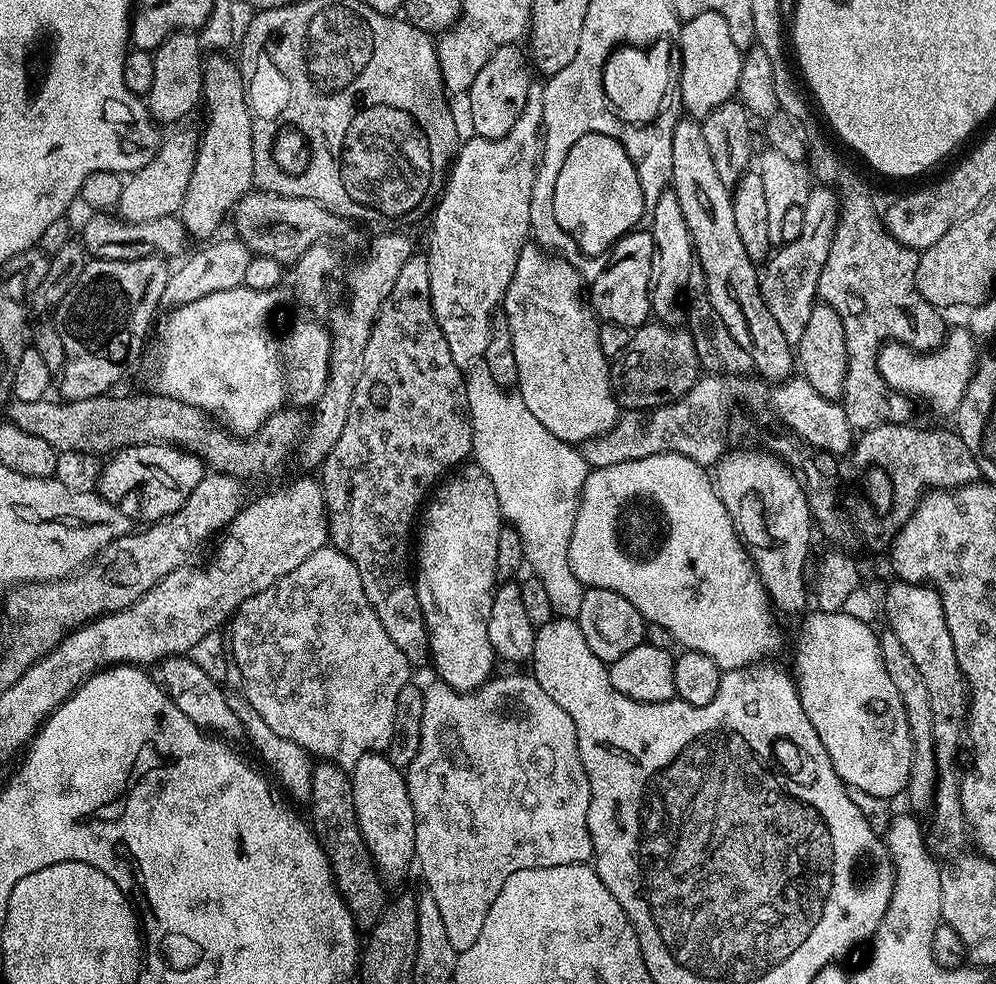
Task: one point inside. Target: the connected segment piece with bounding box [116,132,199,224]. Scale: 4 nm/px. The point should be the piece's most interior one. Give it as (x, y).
(156, 191)

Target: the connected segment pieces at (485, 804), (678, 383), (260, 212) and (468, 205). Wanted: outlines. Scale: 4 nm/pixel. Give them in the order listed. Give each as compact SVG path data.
M493 675L481 688L474 692L459 692L449 684L435 682L424 688L422 702L422 742L418 742L418 754L414 754L414 762L406 770L410 802L414 806L414 822L416 823L416 858L418 872L424 875L426 891L434 894L434 902L438 902L438 911L442 914L442 923L446 926L446 934L450 938L450 946L459 954L470 950L478 933L482 930L482 922L506 878L510 874L518 874L518 870L545 868L546 866L570 866L571 864L587 864L593 859L592 839L588 829L588 811L590 810L590 782L586 778L586 770L582 766L582 758L578 754L578 734L574 730L574 722L570 722L570 714L538 686L535 676L496 676Z
M649 322L632 332L630 346L615 357L610 375L612 393L621 409L647 410L672 404L685 396L700 379L702 369L687 327Z
M253 190L236 203L230 213L230 224L236 227L235 239L241 240L249 253L269 256L279 264L291 266L310 246L329 241L332 236L346 235L351 223L345 217L334 215L313 199Z
M540 82L529 83L526 106L518 122L514 122L510 134L497 140L473 135L472 140L459 145L431 217L432 241L428 244L426 255L430 270L432 309L442 334L446 334L446 346L450 346L454 362L465 370L483 361L492 333L492 317L497 315L501 307L504 294L510 286L510 278L514 278L520 251L530 240L530 200L541 155L544 87Z

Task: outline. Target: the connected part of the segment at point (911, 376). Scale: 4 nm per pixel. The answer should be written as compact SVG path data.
M949 327L944 340L931 352L918 352L907 344L895 342L883 344L876 356L876 365L880 371L880 377L895 392L915 398L917 401L925 400L934 411L951 417L958 410L966 394L966 386L970 386L972 376L976 373L978 363L976 344L978 344L977 337L973 336L967 327Z

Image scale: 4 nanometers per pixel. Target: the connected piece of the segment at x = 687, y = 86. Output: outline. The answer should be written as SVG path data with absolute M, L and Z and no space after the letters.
M703 12L683 21L679 29L680 88L683 111L692 118L703 118L736 96L744 61L742 50L730 38L730 26L722 14Z

